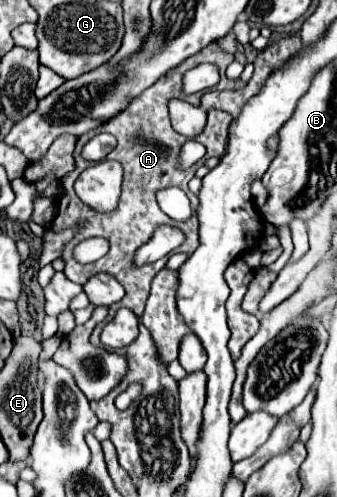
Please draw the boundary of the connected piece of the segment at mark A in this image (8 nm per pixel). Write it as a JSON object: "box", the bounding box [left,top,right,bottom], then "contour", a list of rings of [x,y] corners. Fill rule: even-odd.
{"box":[52,43,244,317],"contour":[[[210,43],[208,47],[204,47],[202,51],[198,51],[194,57],[188,57],[186,61],[182,61],[182,65],[170,69],[170,73],[166,73],[166,77],[160,77],[150,89],[146,89],[146,93],[140,93],[136,97],[136,101],[126,107],[122,113],[118,113],[116,117],[112,117],[108,123],[104,123],[102,127],[98,127],[94,133],[110,133],[118,139],[116,149],[108,155],[108,159],[118,161],[124,167],[124,185],[122,185],[122,197],[118,201],[118,209],[112,213],[96,213],[90,207],[86,207],[78,195],[74,193],[74,185],[72,185],[72,173],[68,173],[62,179],[62,193],[56,197],[58,203],[58,215],[52,223],[52,229],[66,229],[66,223],[70,223],[68,227],[76,227],[76,235],[72,239],[72,243],[68,243],[68,247],[64,249],[64,259],[66,259],[66,277],[74,283],[82,285],[82,273],[112,273],[116,275],[122,285],[126,287],[126,297],[122,299],[120,307],[128,307],[132,309],[132,313],[136,317],[142,317],[144,313],[144,305],[150,293],[150,281],[154,279],[154,275],[166,265],[166,257],[154,263],[146,263],[136,267],[134,265],[134,253],[152,239],[156,227],[172,223],[168,219],[168,215],[164,211],[160,211],[158,203],[156,203],[156,191],[158,189],[166,189],[166,187],[180,187],[182,191],[186,191],[186,195],[190,197],[190,203],[196,207],[198,205],[198,197],[188,189],[188,181],[194,177],[196,167],[192,171],[178,171],[176,163],[178,163],[178,153],[180,147],[184,145],[186,137],[182,137],[180,133],[176,133],[170,125],[170,117],[168,117],[168,101],[170,99],[184,99],[192,105],[200,105],[200,93],[198,95],[184,95],[182,93],[182,77],[188,69],[200,65],[200,63],[214,63],[220,69],[220,83],[214,89],[242,89],[244,85],[238,81],[232,81],[226,77],[226,67],[234,61],[234,55],[224,53],[222,49],[218,49],[216,43]],[[90,237],[104,237],[110,243],[110,251],[98,259],[96,263],[88,263],[82,265],[78,261],[72,259],[72,247],[76,247],[80,241],[90,239]]]}

